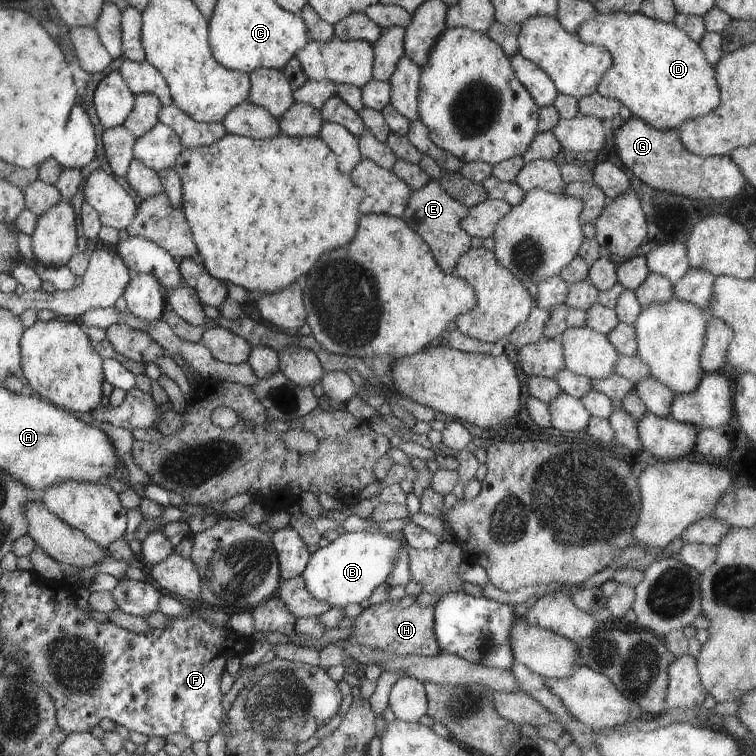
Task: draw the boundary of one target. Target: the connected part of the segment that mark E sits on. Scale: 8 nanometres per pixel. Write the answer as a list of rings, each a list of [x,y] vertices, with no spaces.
[[[431,179],[422,189],[412,191],[403,218],[428,244],[444,274],[454,274],[459,258],[471,248],[472,236],[462,227],[462,220],[469,212],[470,208],[448,194],[437,180]]]

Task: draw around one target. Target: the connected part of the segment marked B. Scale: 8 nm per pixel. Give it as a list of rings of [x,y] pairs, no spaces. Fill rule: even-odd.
[[[382,529],[342,533],[326,547],[317,547],[301,574],[310,594],[333,607],[362,602],[390,576],[403,542]]]

